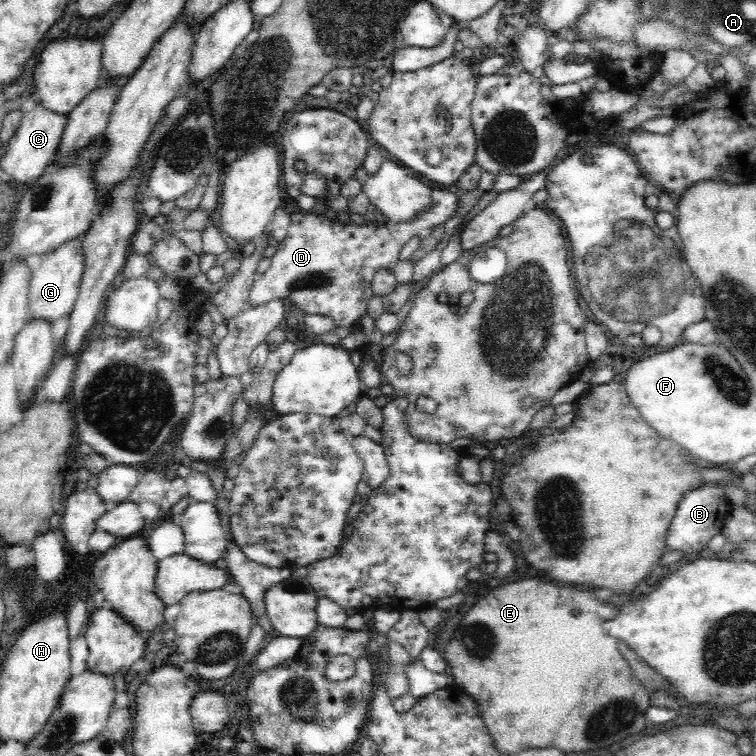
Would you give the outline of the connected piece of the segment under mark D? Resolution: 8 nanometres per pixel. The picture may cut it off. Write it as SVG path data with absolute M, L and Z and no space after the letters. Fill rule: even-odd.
M432 190L433 207L430 211L424 211L409 223L392 224L374 227L364 223L363 226L356 226L349 223L344 225L333 222L327 217L316 212L292 213L290 226L286 236L279 241L276 252L270 257L270 266L261 275L256 275L247 301L247 307L256 308L274 299L283 299L288 304L294 304L296 308L305 312L306 315L320 314L330 316L336 327L359 328L360 316L368 315L369 301L373 297L370 288L372 276L378 268L393 270L399 261L399 252L402 247L413 237L420 236L436 226L443 226L453 218L458 209L458 196L451 191Z

